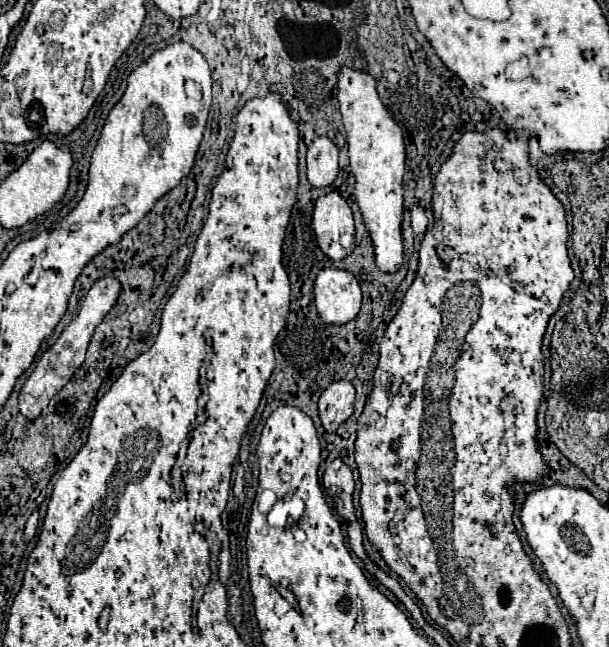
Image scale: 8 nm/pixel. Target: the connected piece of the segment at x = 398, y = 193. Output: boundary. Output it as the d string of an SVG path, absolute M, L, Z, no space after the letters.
M342 68L338 82L338 100L342 122L346 128L350 170L354 174L354 200L362 212L364 226L370 232L376 266L380 272L398 272L404 264L402 242L402 194L404 194L404 138L398 124L390 118L388 110L380 102L376 82L370 74Z

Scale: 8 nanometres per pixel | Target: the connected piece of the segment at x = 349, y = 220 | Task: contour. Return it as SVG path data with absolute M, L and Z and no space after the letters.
M330 192L320 196L312 214L312 228L318 246L330 260L342 260L354 250L354 218L348 202Z

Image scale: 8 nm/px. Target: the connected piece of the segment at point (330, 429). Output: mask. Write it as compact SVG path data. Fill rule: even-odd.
M332 382L318 400L320 422L328 433L334 433L354 412L354 386L350 382Z

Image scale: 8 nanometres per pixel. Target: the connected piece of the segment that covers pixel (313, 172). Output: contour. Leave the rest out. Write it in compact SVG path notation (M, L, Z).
M326 136L316 138L308 148L308 180L312 186L330 186L338 174L338 148Z

